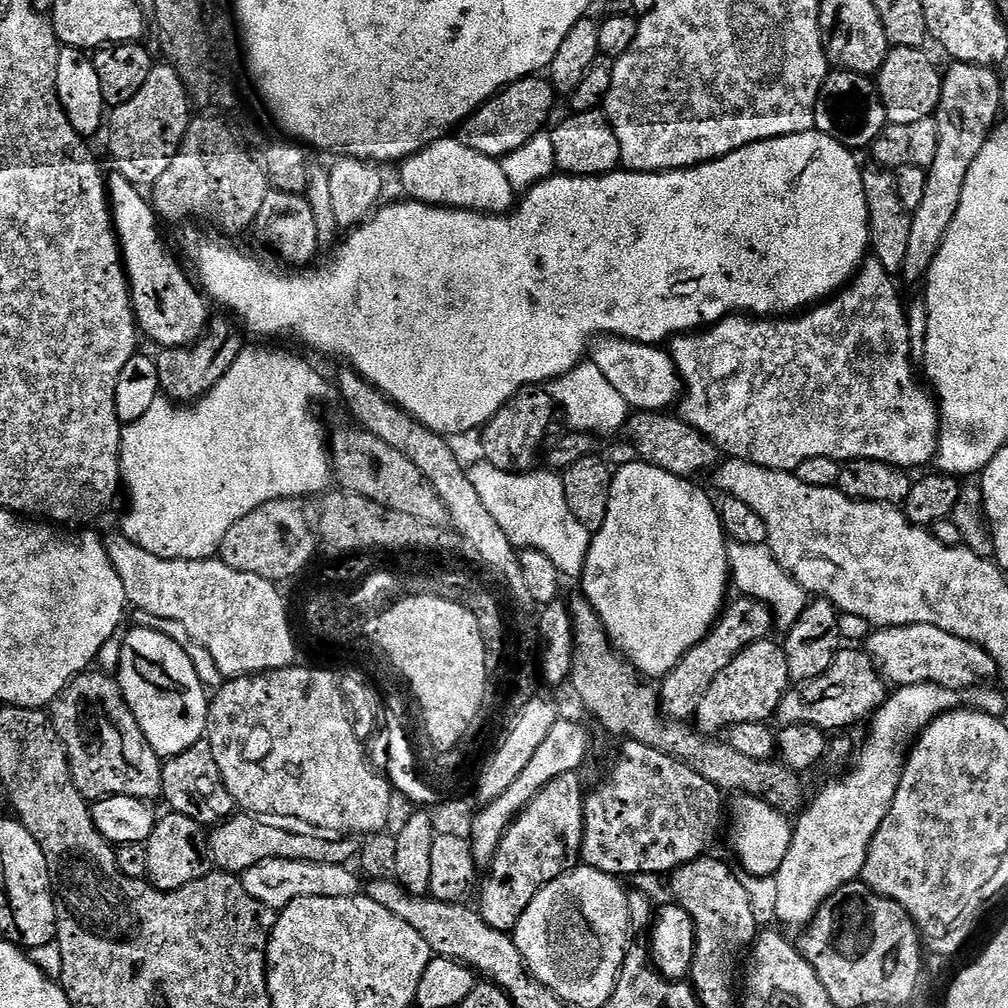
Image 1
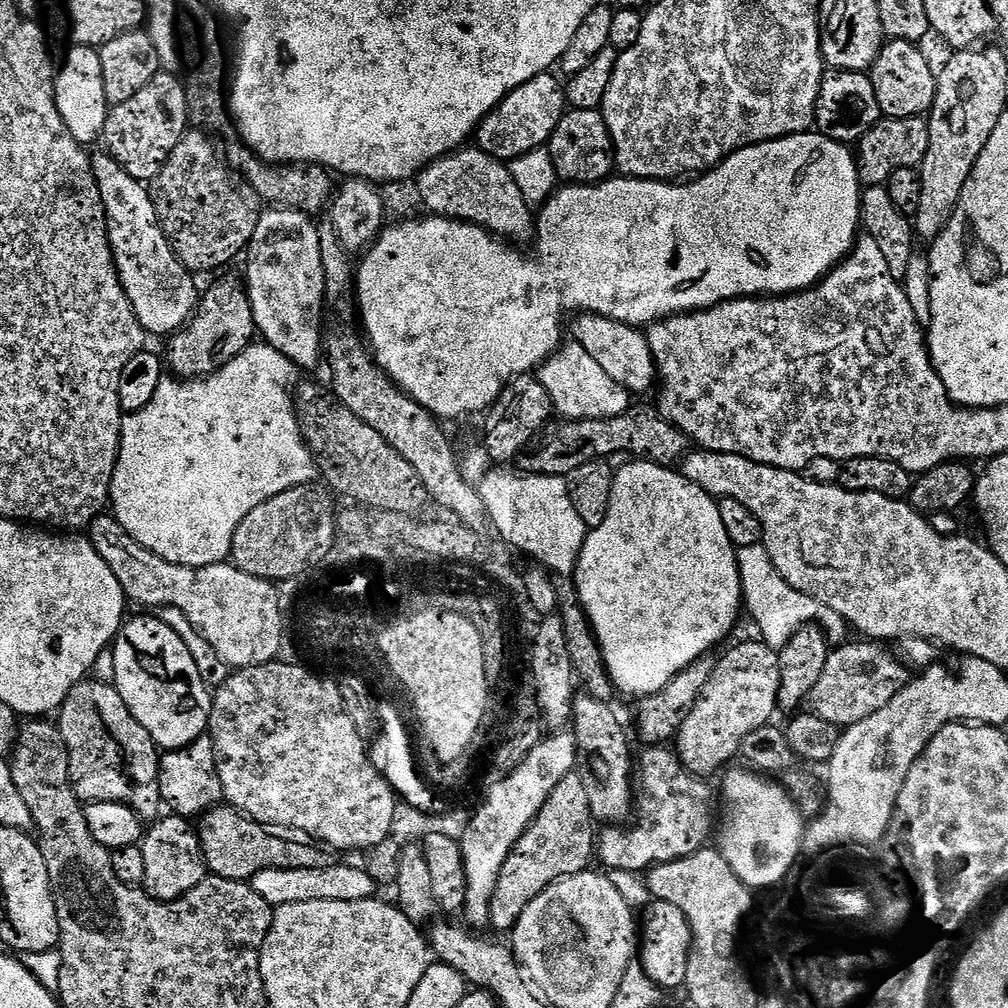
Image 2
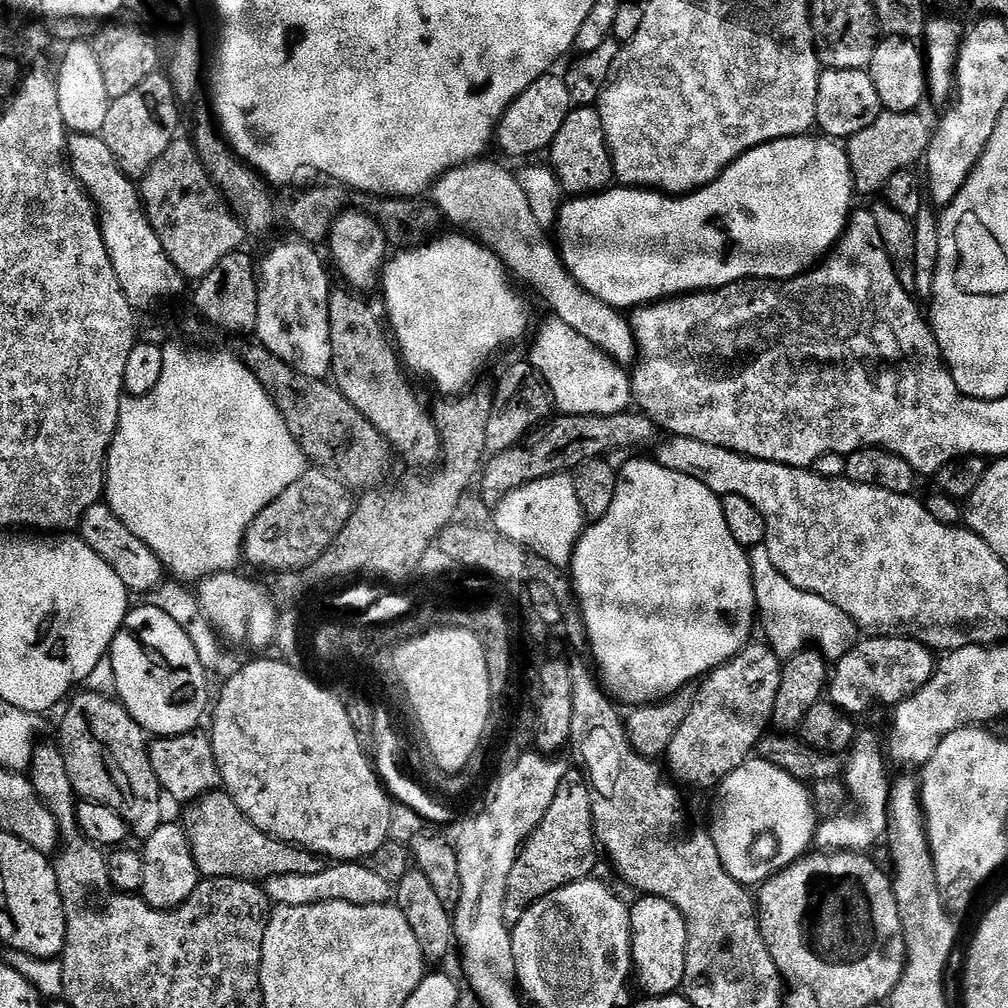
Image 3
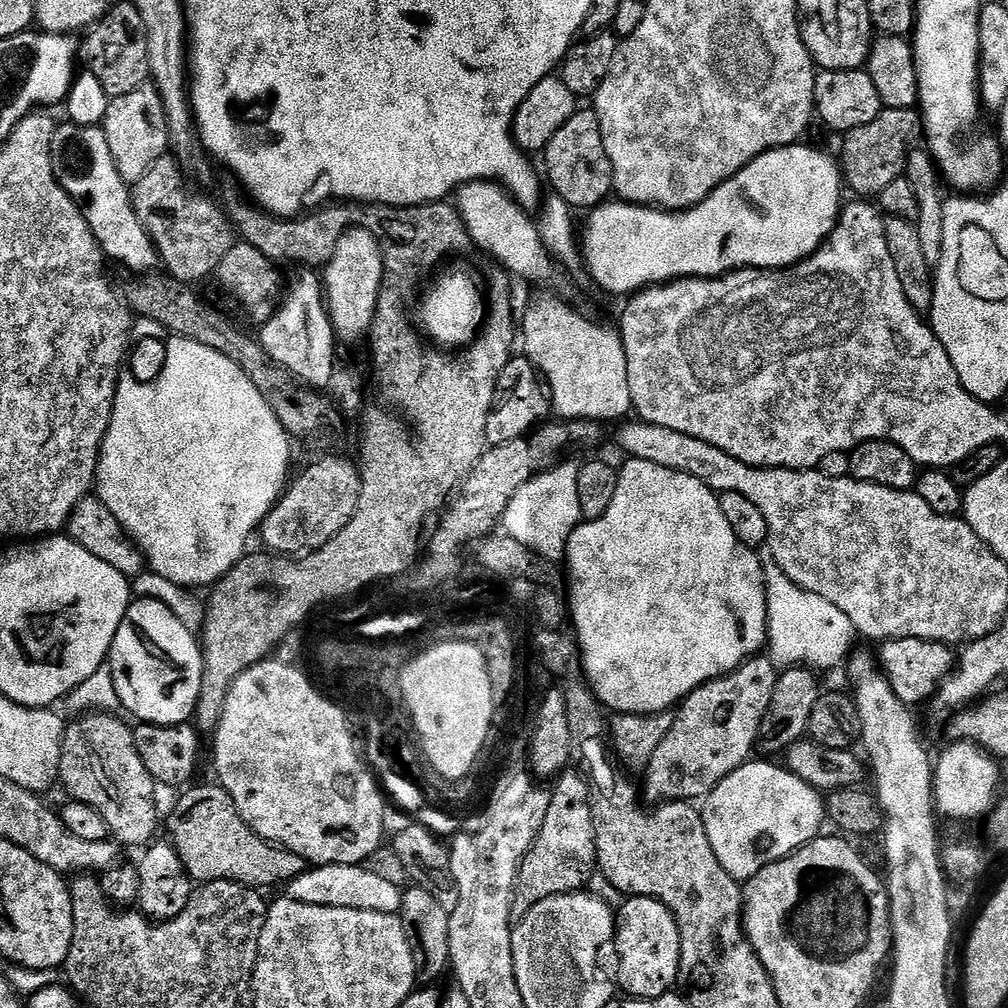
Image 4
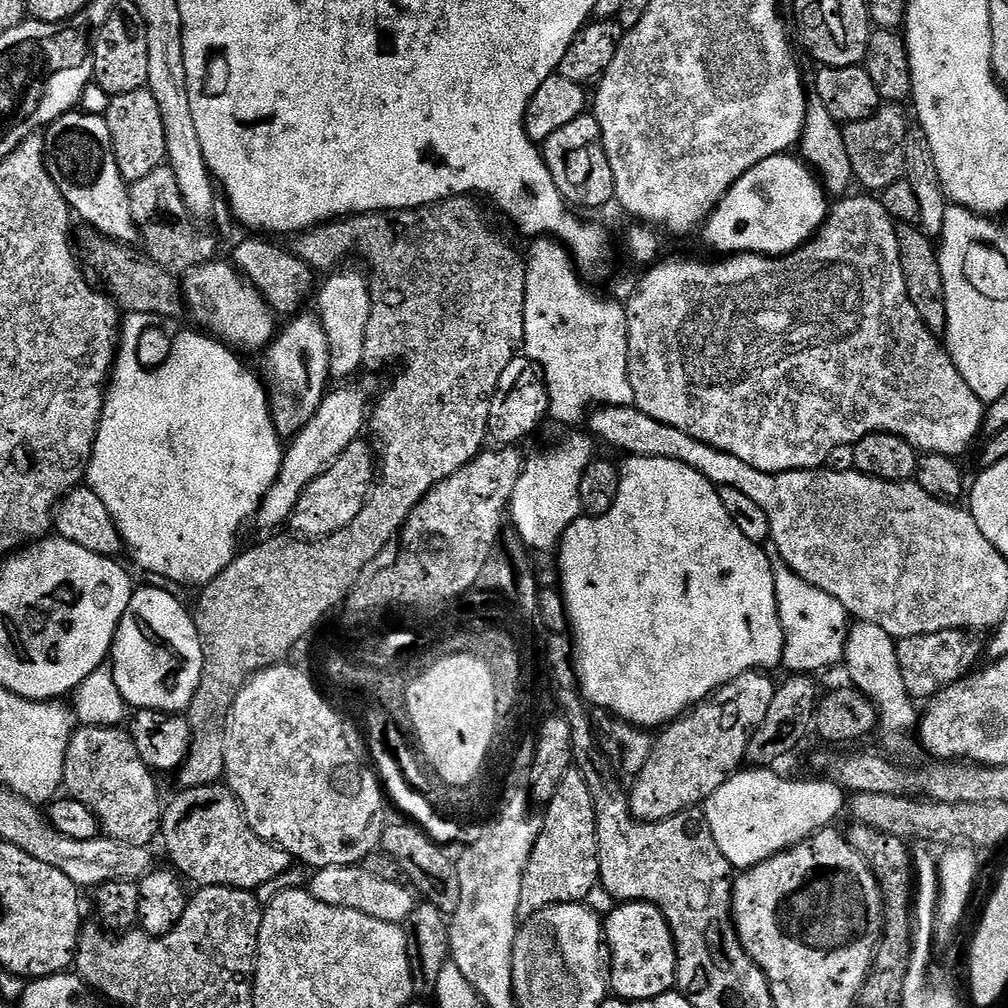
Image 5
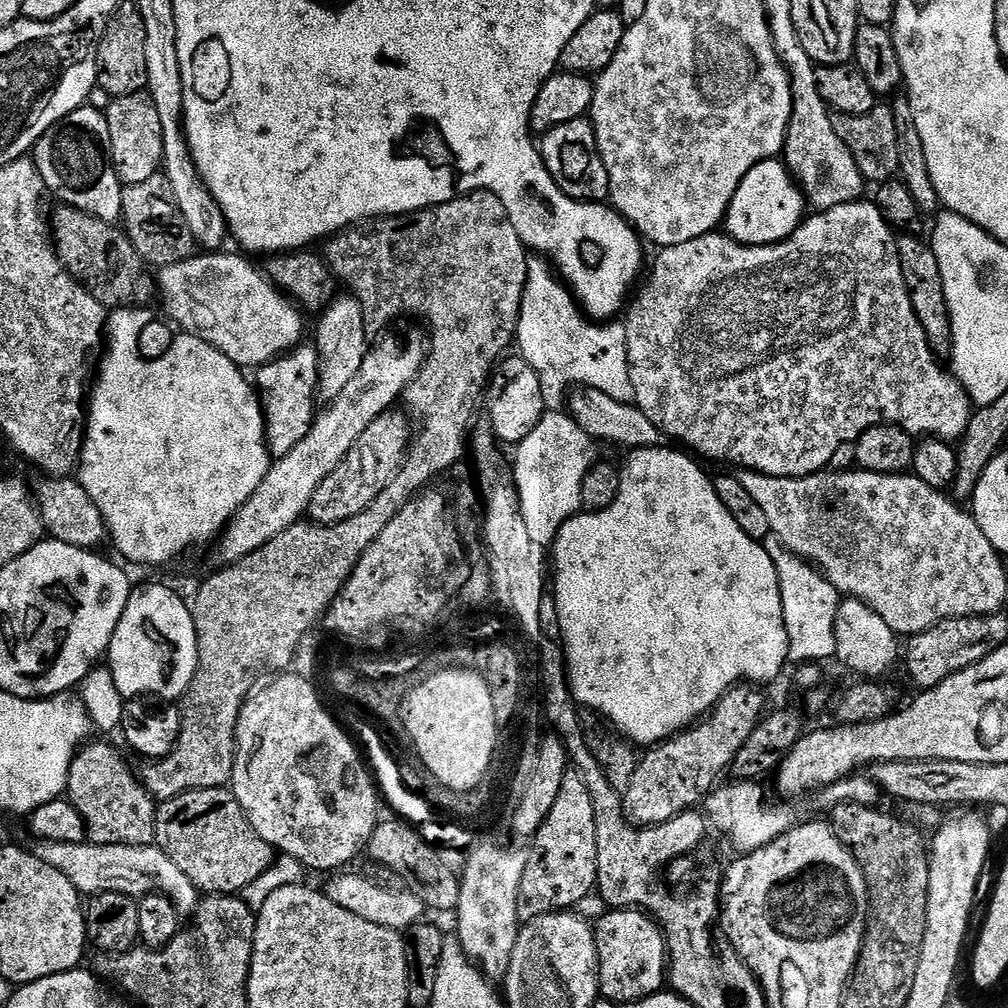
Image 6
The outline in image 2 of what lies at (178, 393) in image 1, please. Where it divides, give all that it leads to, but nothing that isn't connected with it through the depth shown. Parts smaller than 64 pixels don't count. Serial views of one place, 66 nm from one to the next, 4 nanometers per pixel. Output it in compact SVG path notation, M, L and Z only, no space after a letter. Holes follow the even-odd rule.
M224 276L207 289L203 289L199 305L192 317L179 332L167 337L166 364L177 377L198 380L212 376L226 366L238 354L242 354L257 339L258 333L252 303L245 281L236 276Z

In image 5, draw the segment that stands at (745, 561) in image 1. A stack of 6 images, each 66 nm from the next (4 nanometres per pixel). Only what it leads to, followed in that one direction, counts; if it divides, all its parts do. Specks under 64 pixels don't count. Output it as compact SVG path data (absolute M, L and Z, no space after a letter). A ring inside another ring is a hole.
M772 543L763 545L764 553L770 558L770 566L774 570L774 590L776 605L780 615L780 625L784 635L783 667L792 674L815 674L823 668L839 665L844 659L844 647L850 627L848 611L838 602L838 598L830 598L826 590L818 590L818 586L810 586L778 554Z

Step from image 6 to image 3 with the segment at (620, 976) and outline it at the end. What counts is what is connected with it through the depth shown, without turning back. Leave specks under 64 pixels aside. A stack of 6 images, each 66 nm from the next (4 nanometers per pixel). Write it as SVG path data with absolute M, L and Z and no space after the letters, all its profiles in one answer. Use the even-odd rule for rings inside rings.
M661 896L639 897L640 901L630 908L632 918L632 962L634 965L634 980L645 988L649 997L670 996L679 993L684 986L686 978L686 946L688 945L688 927L678 910L666 898Z

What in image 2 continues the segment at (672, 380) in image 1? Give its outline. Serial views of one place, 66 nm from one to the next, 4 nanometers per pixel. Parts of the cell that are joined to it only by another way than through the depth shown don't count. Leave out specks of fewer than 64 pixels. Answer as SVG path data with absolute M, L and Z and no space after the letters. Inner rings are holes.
M580 314L571 321L570 332L573 332L575 343L584 347L592 358L597 359L602 370L610 374L616 382L621 384L629 394L636 392L648 392L658 380L658 369L656 358L650 346L648 337L639 327L631 324L623 324L612 320L608 316L593 316L591 314Z

